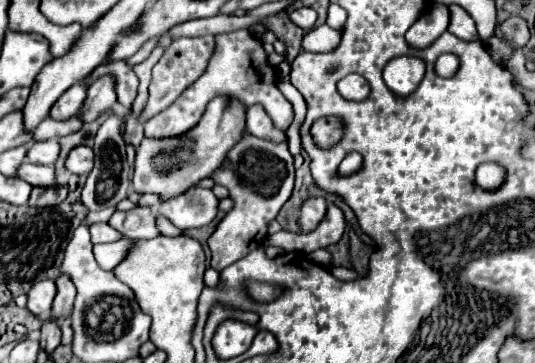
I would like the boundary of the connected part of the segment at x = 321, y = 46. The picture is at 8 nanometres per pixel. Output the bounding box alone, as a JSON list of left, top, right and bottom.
[302,24,340,52]

